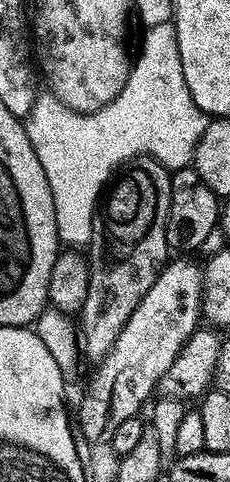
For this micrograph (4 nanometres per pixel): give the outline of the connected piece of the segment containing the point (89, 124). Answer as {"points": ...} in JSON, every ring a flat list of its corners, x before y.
{"points":[[173,23,146,28,144,34,146,37,142,40,142,49,138,56,136,52,130,72,124,77,123,84,126,85,123,88,121,85,115,91,112,102,95,112,77,112,64,106,64,102,60,102,53,92,46,90,36,98,30,115,24,120,32,150,36,150,36,158,40,158,40,166,44,166,44,174,52,190,59,241,74,250,89,245,90,239,96,234,94,211,97,208,99,211,104,189,119,169,139,158,153,158,168,170,187,167,193,161,194,151,208,123,206,113,200,110,200,106,196,106,184,82,184,70,180,66,180,50]]}

